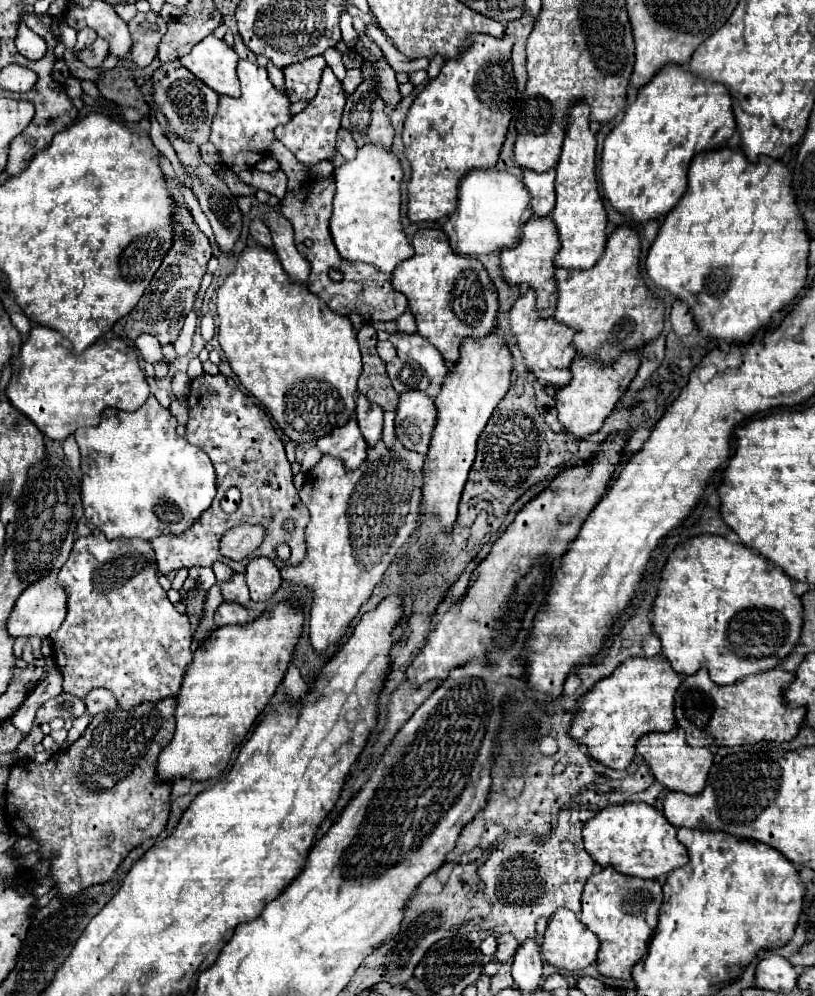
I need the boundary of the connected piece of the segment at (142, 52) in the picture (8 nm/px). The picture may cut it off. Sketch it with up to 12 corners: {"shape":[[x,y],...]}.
{"shape":[[155,11],[129,21],[133,63],[151,65],[167,23]]}

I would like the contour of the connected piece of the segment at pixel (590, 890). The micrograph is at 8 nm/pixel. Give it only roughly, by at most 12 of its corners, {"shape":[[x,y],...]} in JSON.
{"shape":[[607,867],[587,879],[581,921],[599,973],[631,979],[663,903],[659,881]]}

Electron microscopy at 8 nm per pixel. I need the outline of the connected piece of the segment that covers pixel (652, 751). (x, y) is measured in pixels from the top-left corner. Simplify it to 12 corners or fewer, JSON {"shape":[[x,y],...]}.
{"shape":[[685,731],[643,735],[635,749],[669,791],[699,795],[713,765]]}

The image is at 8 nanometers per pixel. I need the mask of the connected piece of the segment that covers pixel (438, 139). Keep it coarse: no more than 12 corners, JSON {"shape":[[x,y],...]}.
{"shape":[[469,35],[413,101],[409,219],[497,165],[515,37]]}

